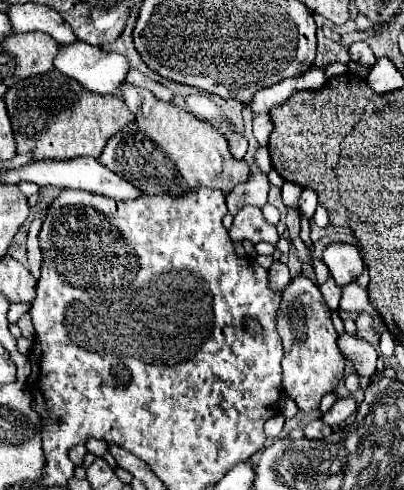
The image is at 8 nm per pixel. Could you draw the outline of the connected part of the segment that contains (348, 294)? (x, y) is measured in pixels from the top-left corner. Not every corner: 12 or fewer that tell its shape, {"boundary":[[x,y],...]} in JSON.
{"boundary":[[355,282],[343,286],[339,310],[378,315],[367,290]]}

